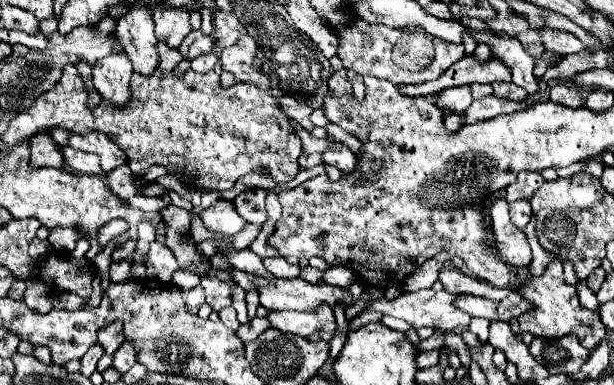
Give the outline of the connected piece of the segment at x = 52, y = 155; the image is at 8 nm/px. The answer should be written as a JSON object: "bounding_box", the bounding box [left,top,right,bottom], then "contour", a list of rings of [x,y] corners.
{"bounding_box":[31,133,63,169],"contour":[[[37,133],[31,137],[31,167],[57,167],[63,169],[63,153],[49,133]]]}

